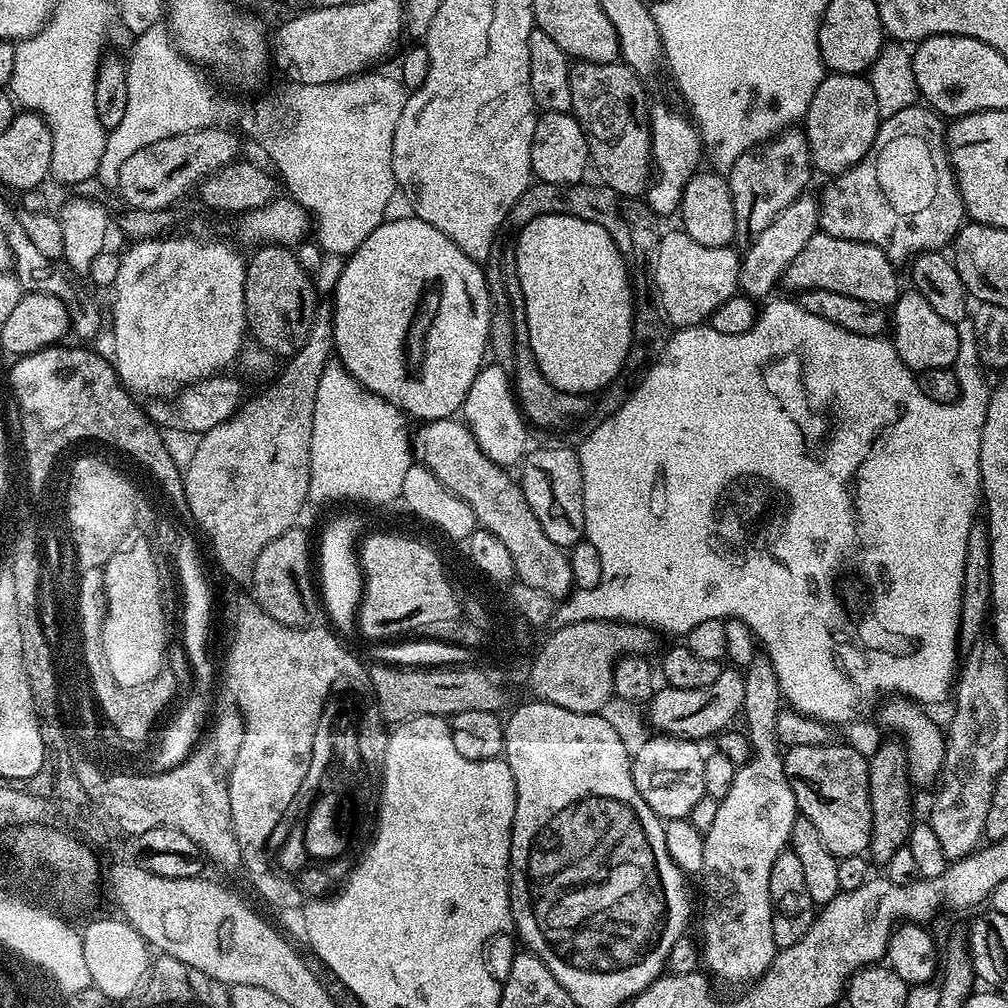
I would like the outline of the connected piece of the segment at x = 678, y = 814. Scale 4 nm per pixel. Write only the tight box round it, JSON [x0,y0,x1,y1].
[632,735,704,820]

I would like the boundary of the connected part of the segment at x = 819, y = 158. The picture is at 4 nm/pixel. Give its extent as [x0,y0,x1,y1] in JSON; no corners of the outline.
[802,72,881,174]

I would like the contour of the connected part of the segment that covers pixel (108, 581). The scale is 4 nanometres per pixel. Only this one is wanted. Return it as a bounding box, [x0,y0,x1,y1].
[101,548,170,684]

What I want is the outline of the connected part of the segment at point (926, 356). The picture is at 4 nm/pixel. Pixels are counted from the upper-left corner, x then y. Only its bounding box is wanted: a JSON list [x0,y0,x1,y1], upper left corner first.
[890,290,961,374]

